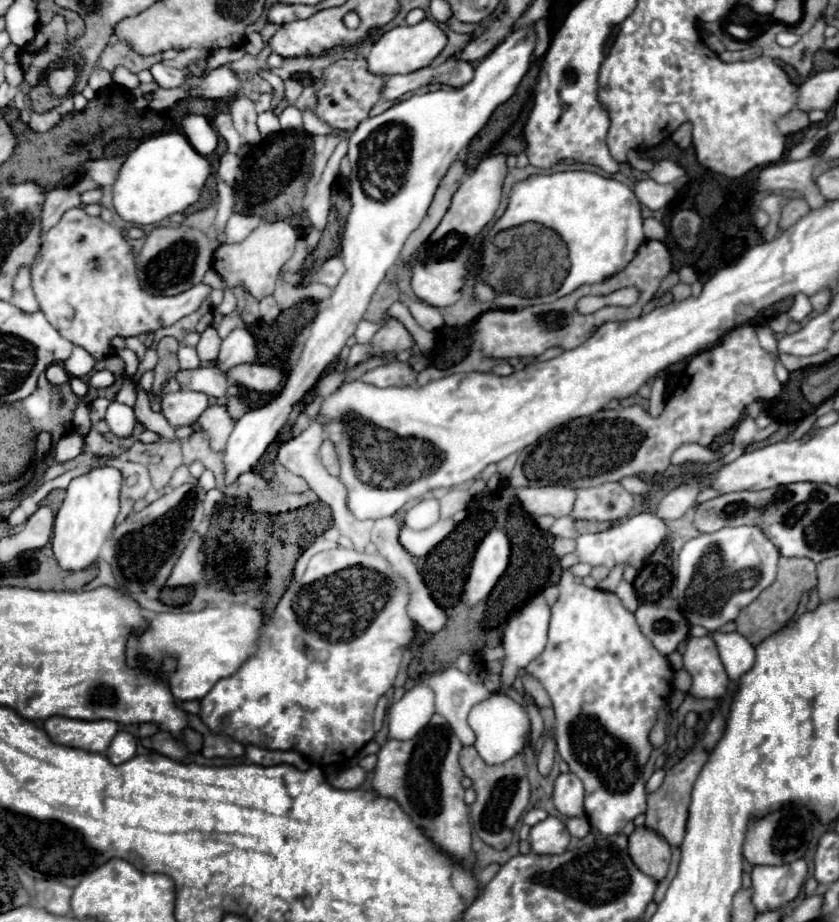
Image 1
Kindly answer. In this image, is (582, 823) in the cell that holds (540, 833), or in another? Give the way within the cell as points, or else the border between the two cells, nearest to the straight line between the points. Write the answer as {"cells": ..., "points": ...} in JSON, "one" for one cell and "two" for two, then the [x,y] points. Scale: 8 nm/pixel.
{"cells":"two","points":[[565,820],[567,830],[569,831],[569,834],[573,837],[573,840]]}

